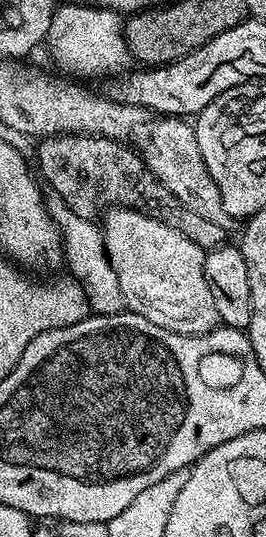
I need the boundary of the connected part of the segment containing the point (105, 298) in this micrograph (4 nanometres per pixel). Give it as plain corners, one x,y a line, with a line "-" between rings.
49,185
42,187
43,203
59,226
63,236
63,259
68,266
70,277
76,278
85,292
85,300
89,300
91,314
117,314
124,309
121,296
121,284
117,284
117,272
113,272
113,264
107,255
100,227
92,219
77,216
65,200
61,200
61,192

